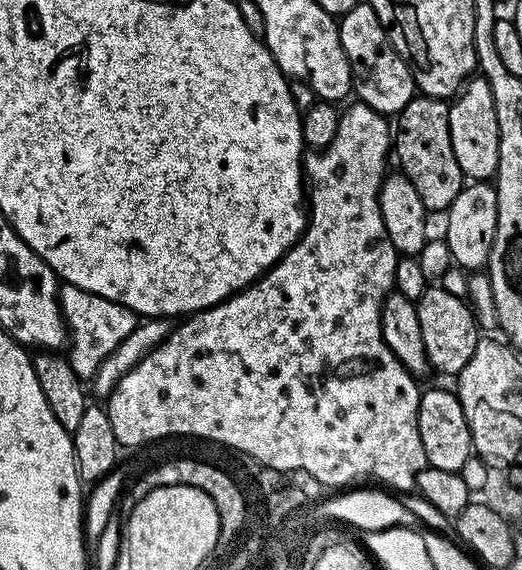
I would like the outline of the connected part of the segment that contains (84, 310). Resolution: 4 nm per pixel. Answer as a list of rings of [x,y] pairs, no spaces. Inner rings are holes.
[[[68,283],[58,288],[57,302],[61,304],[61,314],[65,320],[70,348],[67,359],[71,363],[71,371],[83,379],[92,379],[99,371],[103,359],[107,359],[107,355],[111,355],[111,351],[115,351],[115,347],[119,347],[119,343],[123,343],[123,339],[127,339],[127,335],[131,335],[139,323],[137,314],[127,307]]]

